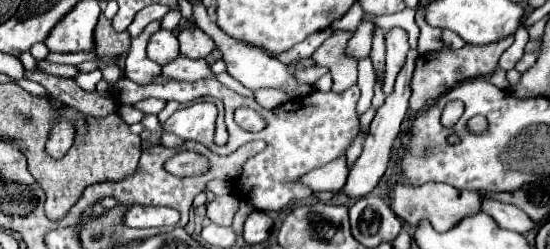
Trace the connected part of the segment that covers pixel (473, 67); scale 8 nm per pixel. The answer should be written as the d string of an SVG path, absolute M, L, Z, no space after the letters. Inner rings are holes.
M505 38L501 42L495 44L485 44L485 46L473 46L473 44L465 44L461 50L439 50L439 52L427 52L423 56L417 58L417 66L413 72L413 80L411 80L411 100L409 100L409 108L413 112L419 112L425 108L429 98L439 98L441 94L445 94L447 90L451 90L455 84L469 80L469 78L477 78L477 76L487 76L493 74L499 62L499 56L511 46L513 38Z

